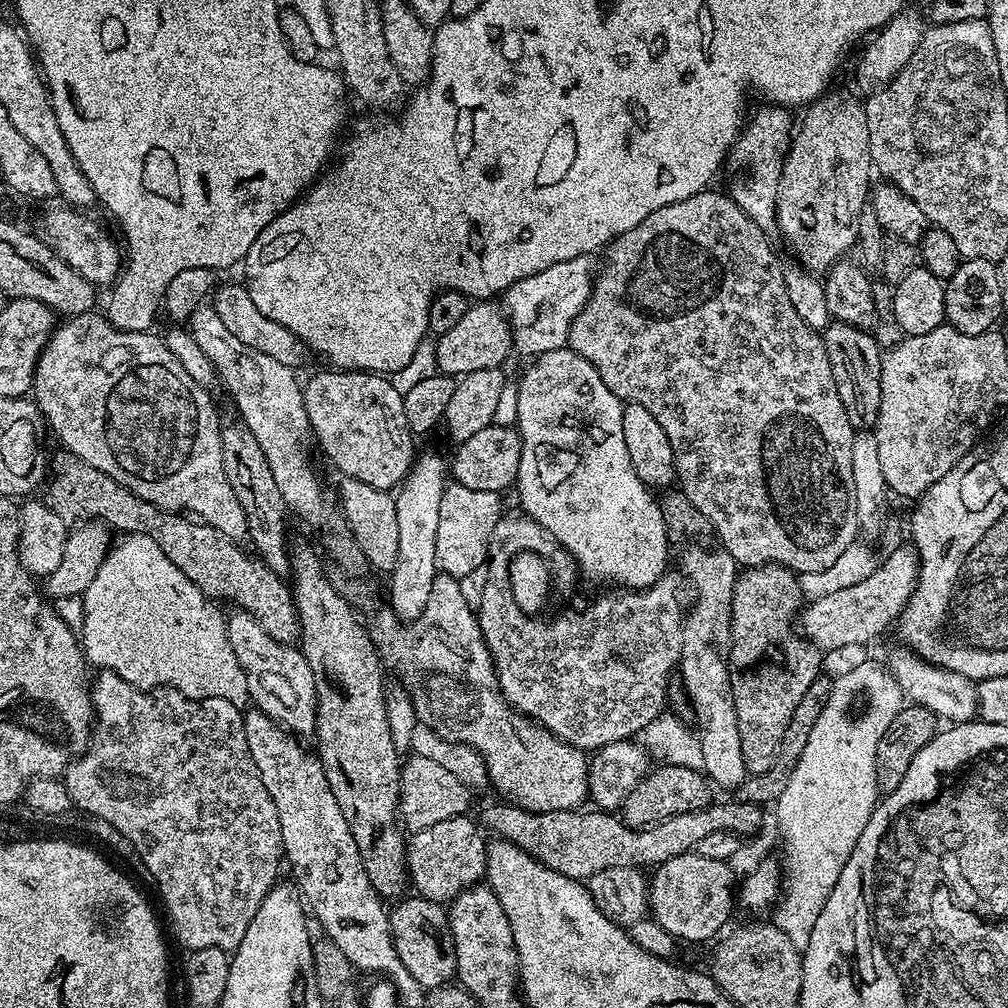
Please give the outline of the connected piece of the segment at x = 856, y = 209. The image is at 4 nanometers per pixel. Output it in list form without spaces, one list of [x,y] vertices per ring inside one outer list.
[[[825,94],[807,105],[804,125],[799,125],[784,164],[780,167],[780,185],[776,195],[776,227],[797,256],[799,267],[813,274],[827,273],[837,260],[847,257],[856,248],[858,222],[870,200],[874,165],[870,154],[868,114],[863,103],[844,96]]]

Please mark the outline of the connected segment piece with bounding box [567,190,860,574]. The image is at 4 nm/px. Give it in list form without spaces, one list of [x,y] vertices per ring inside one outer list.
[[[705,190],[694,194],[690,198],[686,198],[682,202],[674,202],[670,206],[662,206],[662,210],[654,210],[654,214],[642,218],[642,222],[638,222],[638,226],[634,226],[634,230],[626,230],[626,234],[616,237],[611,244],[607,245],[608,261],[605,264],[603,261],[602,267],[599,269],[592,285],[591,298],[588,299],[586,306],[578,314],[578,318],[574,318],[574,322],[570,326],[567,347],[577,352],[582,358],[586,358],[586,362],[590,362],[590,366],[594,366],[594,370],[598,370],[602,382],[606,382],[606,386],[618,399],[629,404],[646,406],[646,410],[650,410],[650,414],[654,414],[654,418],[658,418],[659,424],[662,425],[662,430],[666,430],[666,438],[670,438],[670,450],[674,450],[676,480],[678,481],[679,491],[684,492],[686,498],[690,498],[690,502],[694,502],[694,506],[698,506],[698,510],[702,510],[702,514],[708,519],[714,536],[716,532],[717,538],[720,539],[717,541],[736,559],[737,565],[744,568],[763,568],[765,564],[778,564],[780,567],[789,568],[797,574],[808,571],[824,571],[841,557],[842,552],[848,546],[858,540],[856,532],[858,533],[860,522],[859,518],[856,517],[853,467],[851,465],[851,446],[854,429],[850,426],[850,418],[846,414],[846,406],[842,406],[842,398],[838,398],[838,386],[834,382],[834,374],[830,370],[830,358],[826,358],[826,346],[821,333],[815,328],[806,326],[806,322],[802,322],[802,318],[798,318],[798,310],[794,310],[794,302],[790,302],[790,294],[786,294],[785,269],[783,267],[780,268],[780,260],[776,257],[776,252],[772,249],[771,242],[768,241],[771,239],[732,201],[731,195],[725,194],[723,196],[720,192],[712,191]]]

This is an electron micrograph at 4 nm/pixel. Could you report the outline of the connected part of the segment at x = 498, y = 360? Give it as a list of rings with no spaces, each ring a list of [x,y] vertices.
[[[476,302],[462,314],[462,319],[446,334],[435,337],[436,371],[453,378],[463,377],[473,368],[499,368],[508,355],[513,355],[512,326],[501,305],[496,302]]]

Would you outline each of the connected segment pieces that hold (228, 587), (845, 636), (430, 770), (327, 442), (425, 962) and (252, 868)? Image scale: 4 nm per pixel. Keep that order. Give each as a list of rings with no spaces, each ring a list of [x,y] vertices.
[[[60,450],[53,458],[46,503],[54,514],[58,514],[58,518],[69,522],[97,520],[124,532],[120,534],[150,537],[158,542],[158,546],[162,546],[162,554],[166,554],[166,558],[170,558],[170,562],[174,562],[174,566],[178,566],[209,601],[229,600],[236,604],[232,606],[250,613],[262,630],[266,630],[266,634],[278,642],[291,645],[299,637],[300,619],[296,616],[292,589],[275,572],[271,572],[263,560],[252,554],[247,556],[237,541],[226,538],[208,524],[197,522],[184,514],[155,508],[150,502],[114,482],[114,478],[102,474],[102,470],[79,460],[74,453]]]
[[[904,542],[888,557],[879,561],[878,567],[862,582],[845,587],[825,597],[813,599],[799,613],[798,628],[805,640],[821,650],[827,648],[856,648],[868,644],[880,636],[899,617],[900,611],[908,605],[908,599],[916,588],[918,561],[911,543]]]
[[[409,755],[400,769],[400,811],[399,819],[409,833],[426,830],[426,826],[434,826],[437,822],[446,822],[446,818],[463,816],[472,804],[473,789],[468,788],[446,766],[438,766],[425,756]]]
[[[327,370],[303,385],[304,405],[315,443],[332,459],[344,476],[353,476],[366,486],[385,490],[404,483],[413,463],[414,437],[406,426],[404,397],[394,390],[389,377],[375,372]]]
[[[415,894],[405,895],[393,904],[396,905],[391,905],[388,922],[394,950],[398,958],[402,958],[402,966],[406,966],[426,990],[451,985],[456,975],[456,951],[445,905]]]
[[[101,671],[100,677],[91,681],[90,687],[92,689],[92,706],[95,712],[94,716],[94,731],[92,733],[91,741],[87,750],[82,756],[77,756],[62,773],[62,779],[66,790],[70,794],[73,805],[81,813],[89,816],[101,816],[107,822],[112,823],[118,828],[137,847],[141,854],[141,860],[145,863],[146,870],[151,882],[156,883],[156,888],[160,891],[160,896],[164,899],[164,908],[168,911],[168,916],[172,919],[172,932],[180,939],[180,944],[187,950],[195,950],[197,948],[220,948],[223,952],[231,953],[242,942],[242,938],[246,938],[246,930],[250,930],[250,922],[254,922],[254,914],[258,914],[258,906],[262,906],[262,902],[266,898],[266,894],[277,883],[278,877],[276,875],[280,872],[280,864],[282,865],[282,853],[284,847],[282,846],[282,826],[278,822],[278,810],[274,806],[274,802],[270,798],[270,794],[266,790],[266,786],[262,786],[262,778],[258,774],[258,766],[254,766],[254,758],[250,754],[250,746],[246,746],[246,730],[244,729],[244,712],[238,706],[234,706],[230,702],[226,702],[226,698],[206,698],[205,700],[192,700],[188,696],[184,696],[176,688],[154,688],[145,690],[143,688],[135,688],[130,686],[130,682],[126,682],[121,676],[113,672]]]

